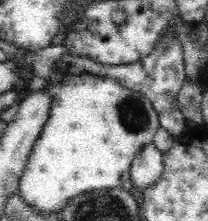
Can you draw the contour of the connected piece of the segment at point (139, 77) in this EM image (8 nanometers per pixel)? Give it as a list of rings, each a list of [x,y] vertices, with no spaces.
[[[172,30],[166,31],[167,33],[159,39],[155,51],[152,51],[148,57],[142,57],[140,61],[130,65],[122,65],[120,67],[101,65],[84,57],[75,57],[67,53],[55,64],[55,67],[68,68],[72,74],[103,74],[106,77],[116,79],[120,85],[128,88],[128,90],[132,90],[132,92],[144,94],[158,112],[161,126],[167,129],[173,136],[179,137],[185,132],[187,123],[178,105],[180,89],[182,89],[182,85],[188,79],[186,60],[184,60],[184,48],[182,48],[180,40],[176,38],[176,34]]]

